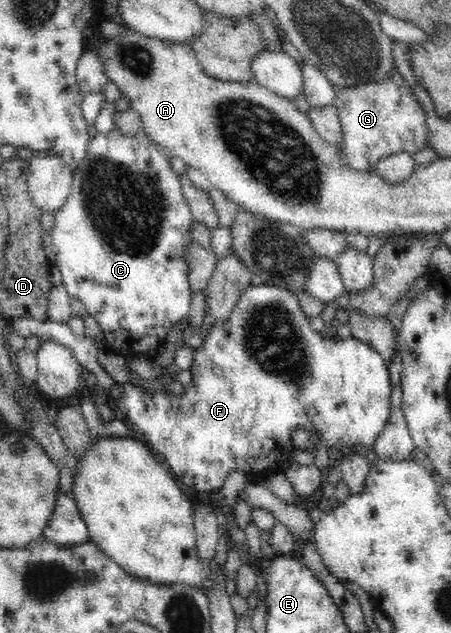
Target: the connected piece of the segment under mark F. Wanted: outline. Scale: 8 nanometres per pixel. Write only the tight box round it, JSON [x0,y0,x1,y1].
[109,283,393,495]

